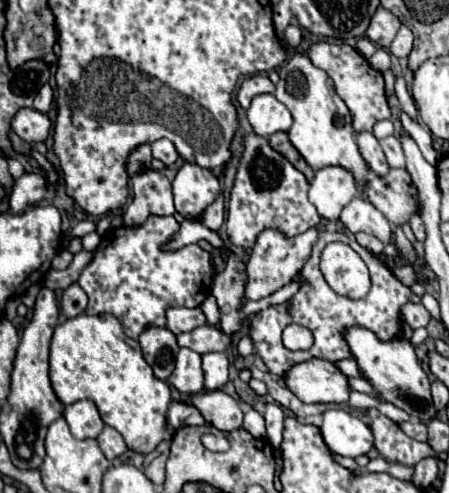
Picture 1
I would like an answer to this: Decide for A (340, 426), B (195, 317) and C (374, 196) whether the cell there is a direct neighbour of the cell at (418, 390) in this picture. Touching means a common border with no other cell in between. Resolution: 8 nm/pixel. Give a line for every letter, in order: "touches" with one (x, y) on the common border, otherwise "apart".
A: apart
B: apart
C: apart

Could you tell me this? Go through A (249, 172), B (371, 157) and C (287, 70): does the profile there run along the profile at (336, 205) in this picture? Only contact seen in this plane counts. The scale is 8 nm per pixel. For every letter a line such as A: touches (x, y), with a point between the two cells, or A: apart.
A: touches (313, 204)
B: apart
C: touches (341, 167)

